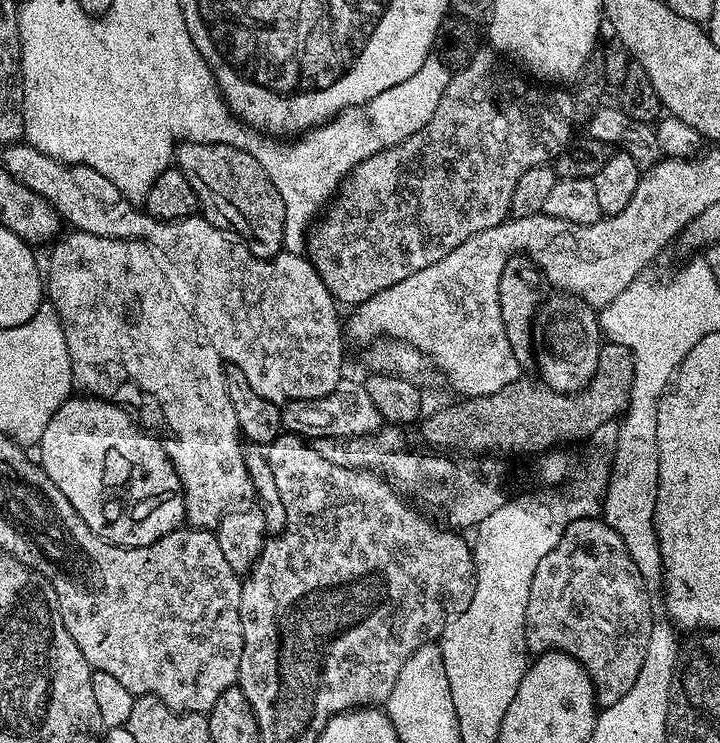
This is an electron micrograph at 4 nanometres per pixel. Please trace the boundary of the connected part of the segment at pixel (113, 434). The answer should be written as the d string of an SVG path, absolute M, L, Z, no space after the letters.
M73 394L68 397L66 403L58 406L54 418L50 418L50 426L46 426L45 432L42 433L42 438L38 445L38 451L40 451L38 463L50 478L50 482L54 482L54 486L58 486L58 490L62 490L62 494L66 494L66 502L70 502L70 506L74 506L78 518L82 518L82 522L86 522L86 526L90 526L90 530L94 530L94 534L98 534L98 538L102 538L106 542L117 544L123 548L150 546L150 542L158 542L158 538L176 531L186 520L182 482L174 470L172 460L168 456L167 447L163 443L159 444L152 436L155 435L149 429L141 426L133 413L120 407L120 405L112 404L109 400L99 400L97 396Z

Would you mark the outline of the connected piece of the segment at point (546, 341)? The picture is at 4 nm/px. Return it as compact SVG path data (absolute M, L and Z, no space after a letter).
M552 294L536 309L535 327L538 339L534 344L534 364L540 367L539 378L545 385L560 393L578 393L594 378L602 345L600 318L597 309L580 296Z

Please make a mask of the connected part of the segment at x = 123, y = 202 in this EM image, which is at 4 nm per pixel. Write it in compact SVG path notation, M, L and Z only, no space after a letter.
M17 142L3 149L2 166L22 186L34 190L60 215L65 225L77 232L98 234L102 238L119 240L141 240L147 244L162 266L170 286L178 299L187 304L204 339L214 350L218 350L225 365L233 364L246 374L246 382L262 398L281 406L299 400L317 400L340 385L344 372L344 340L342 320L336 317L337 301L332 292L326 290L322 278L307 255L281 251L268 260L250 254L248 247L235 235L217 228L203 215L187 216L181 220L155 220L147 211L140 212L131 200L120 196L118 186L110 182L98 170L81 164L63 164L38 151L33 144Z

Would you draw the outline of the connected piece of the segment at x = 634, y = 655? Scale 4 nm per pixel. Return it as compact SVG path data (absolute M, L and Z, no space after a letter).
M574 519L554 550L538 563L530 585L530 602L526 606L526 642L529 653L561 652L570 654L588 672L596 691L596 702L601 709L614 706L634 681L638 670L646 662L646 646L650 646L652 629L652 600L648 597L649 585L645 584L634 558L626 550L622 538L610 530L603 519Z

